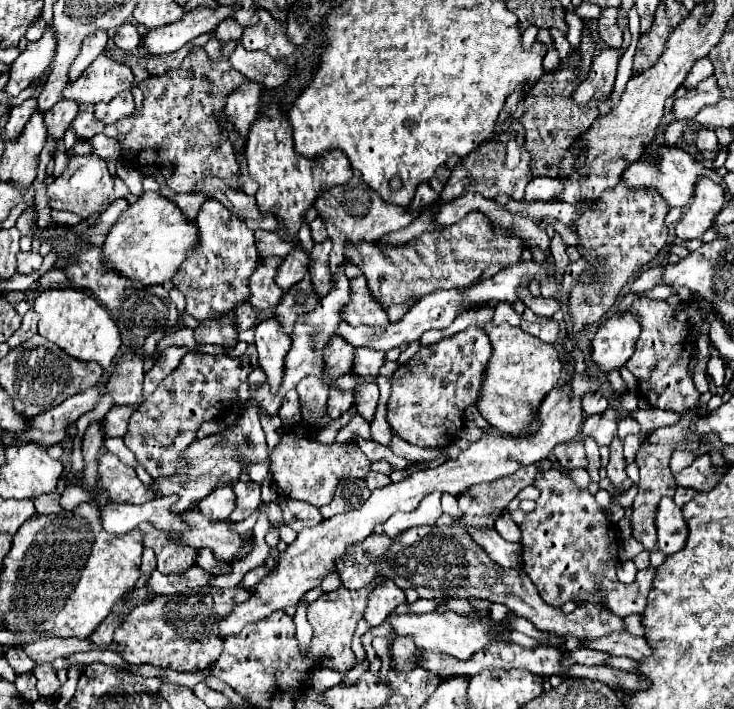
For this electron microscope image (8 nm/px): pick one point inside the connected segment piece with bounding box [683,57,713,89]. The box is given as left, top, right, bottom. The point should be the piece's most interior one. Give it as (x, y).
(703, 68)

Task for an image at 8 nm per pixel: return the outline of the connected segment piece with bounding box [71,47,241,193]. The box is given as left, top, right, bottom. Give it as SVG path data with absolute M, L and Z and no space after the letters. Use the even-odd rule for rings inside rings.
M193 47L179 69L169 69L163 75L151 75L139 83L139 87L145 95L145 105L141 109L137 109L131 117L125 117L113 125L103 125L99 129L99 123L95 123L93 105L79 105L79 115L75 117L75 121L71 125L79 139L91 139L99 131L109 137L119 139L119 143L123 147L123 155L131 157L135 165L161 167L161 165L173 163L175 169L173 169L173 177L169 179L169 189L173 189L175 193L191 193L195 189L195 183L201 177L209 177L209 175L221 177L231 189L241 189L241 185L237 183L239 167L237 167L233 145L229 139L225 139L219 133L219 125L215 121L215 113L221 109L221 105L231 89L229 85L231 85L231 79L225 75L223 69L219 69L219 65L215 65L207 59L207 53L203 51L203 47Z

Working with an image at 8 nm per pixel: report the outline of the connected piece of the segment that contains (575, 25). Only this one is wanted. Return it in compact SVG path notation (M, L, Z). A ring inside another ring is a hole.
M567 13L567 41L571 43L571 47L579 45L581 29L583 29L583 19L579 19L575 13Z

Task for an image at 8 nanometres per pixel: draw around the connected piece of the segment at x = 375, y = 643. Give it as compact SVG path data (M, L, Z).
M376 637L372 641L372 647L376 651L377 656L381 659L382 666L379 670L379 679L385 679L390 670L389 647L391 641L385 637Z

